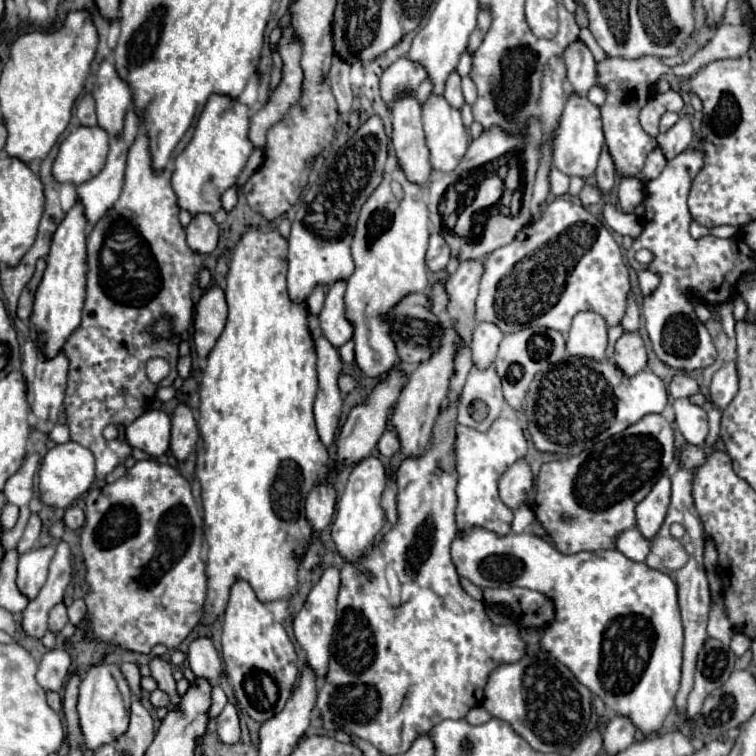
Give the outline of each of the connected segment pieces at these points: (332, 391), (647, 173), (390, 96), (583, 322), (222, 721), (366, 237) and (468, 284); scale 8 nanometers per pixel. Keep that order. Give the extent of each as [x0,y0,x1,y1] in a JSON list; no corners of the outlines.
[[314,339,342,447],[640,147,666,183],[380,57,428,105],[566,313,608,359],[216,703,240,743],[344,165,430,377],[448,259,484,343]]

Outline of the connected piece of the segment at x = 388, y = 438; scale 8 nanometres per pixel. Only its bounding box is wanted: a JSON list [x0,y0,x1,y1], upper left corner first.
[378,429,400,459]

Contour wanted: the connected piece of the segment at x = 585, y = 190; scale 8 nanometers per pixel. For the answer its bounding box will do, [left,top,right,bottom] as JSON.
[580,183,600,205]

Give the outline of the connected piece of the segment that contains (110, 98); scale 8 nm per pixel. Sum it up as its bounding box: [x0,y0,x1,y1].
[92,59,132,135]

